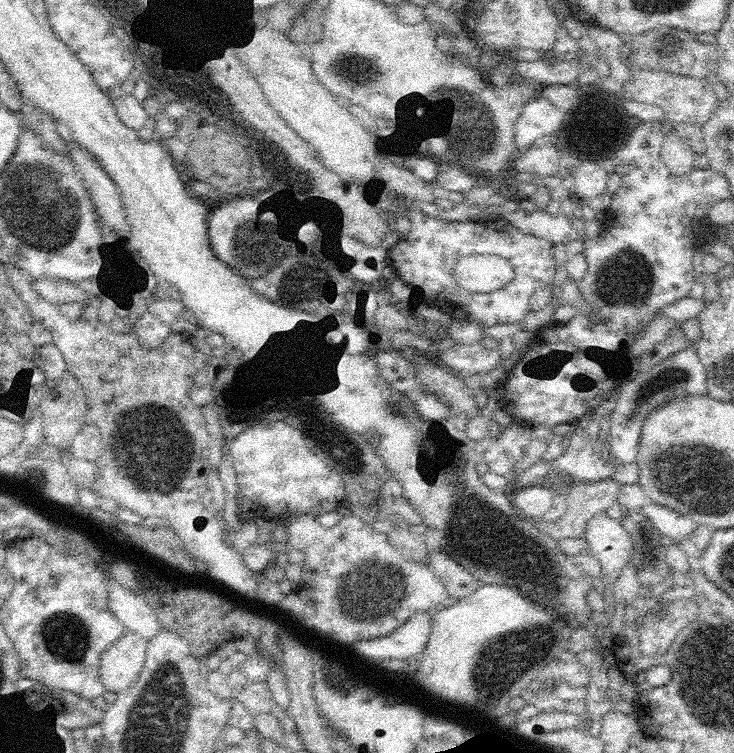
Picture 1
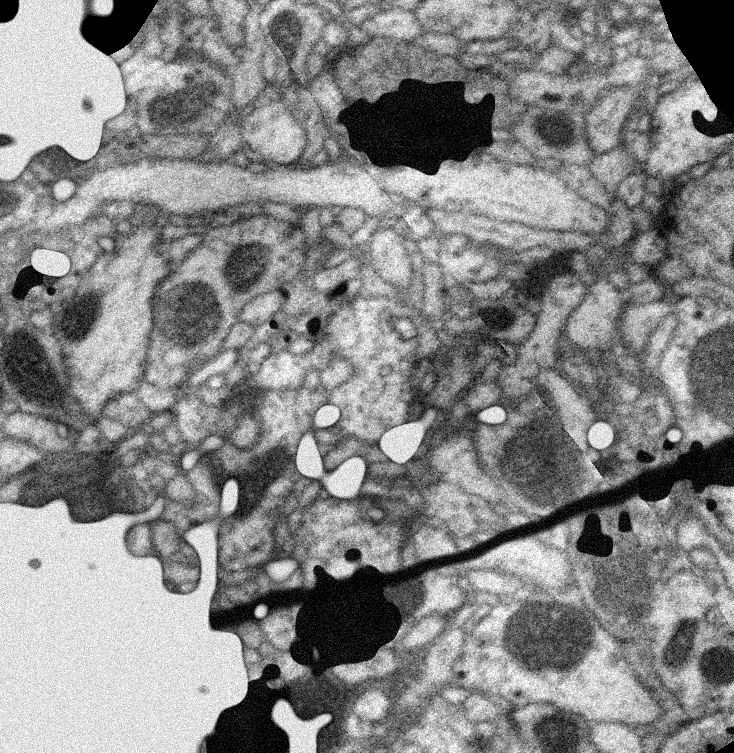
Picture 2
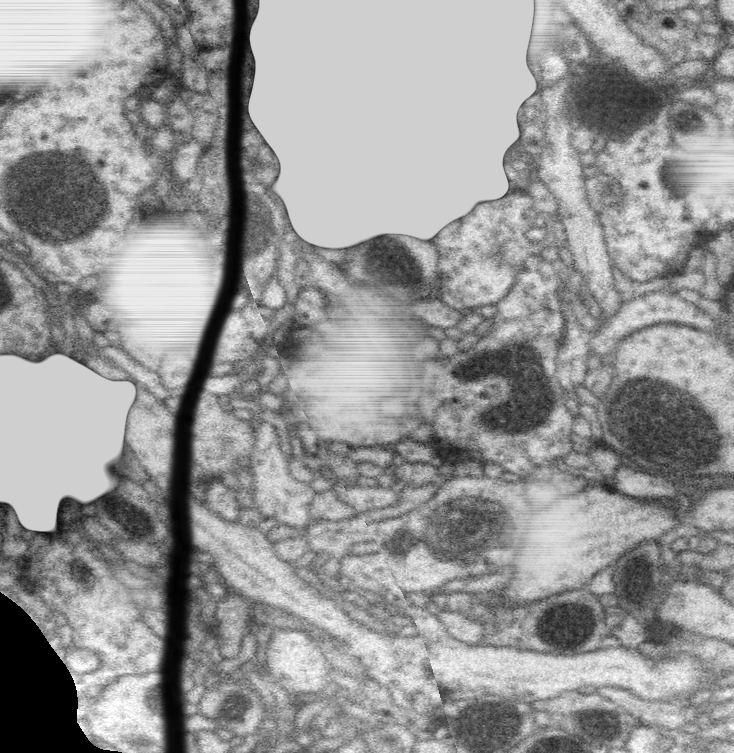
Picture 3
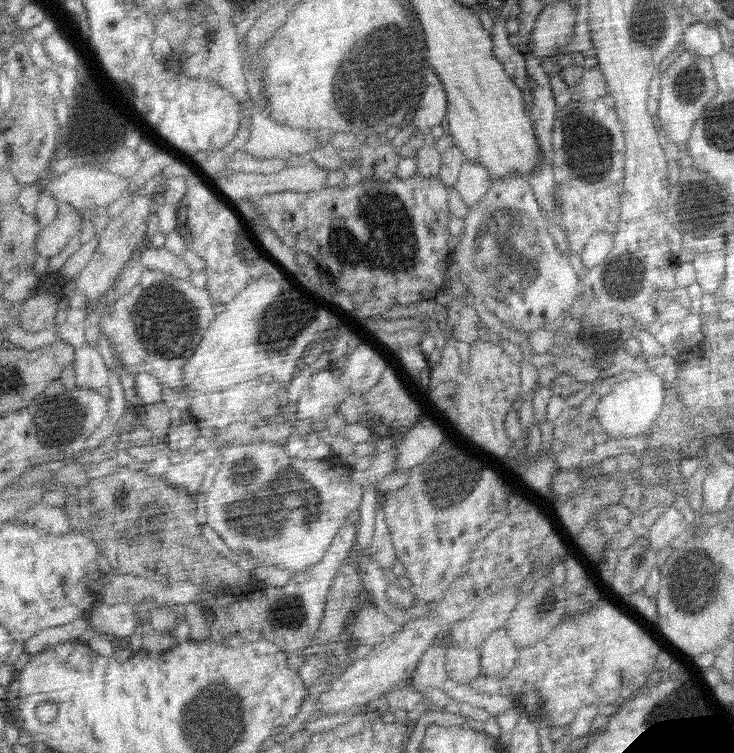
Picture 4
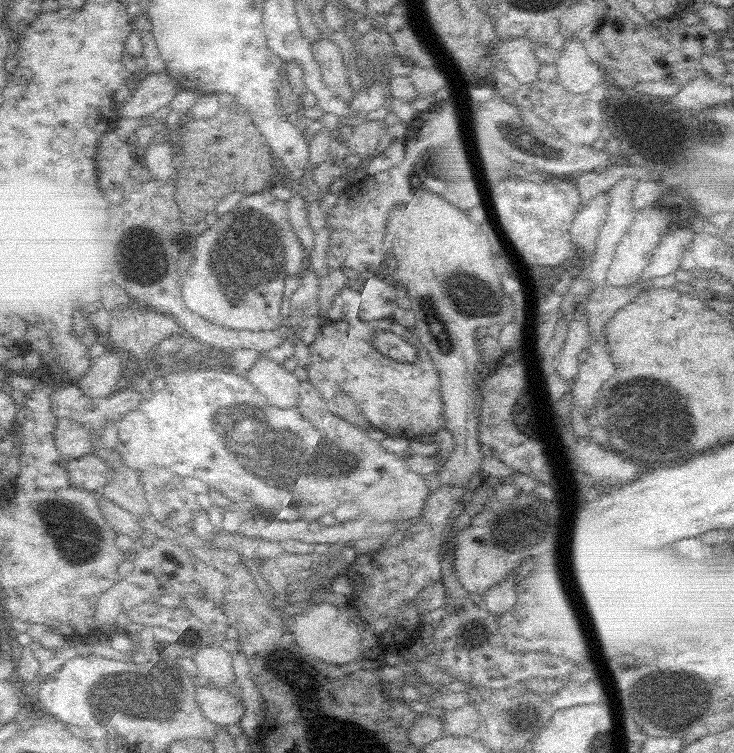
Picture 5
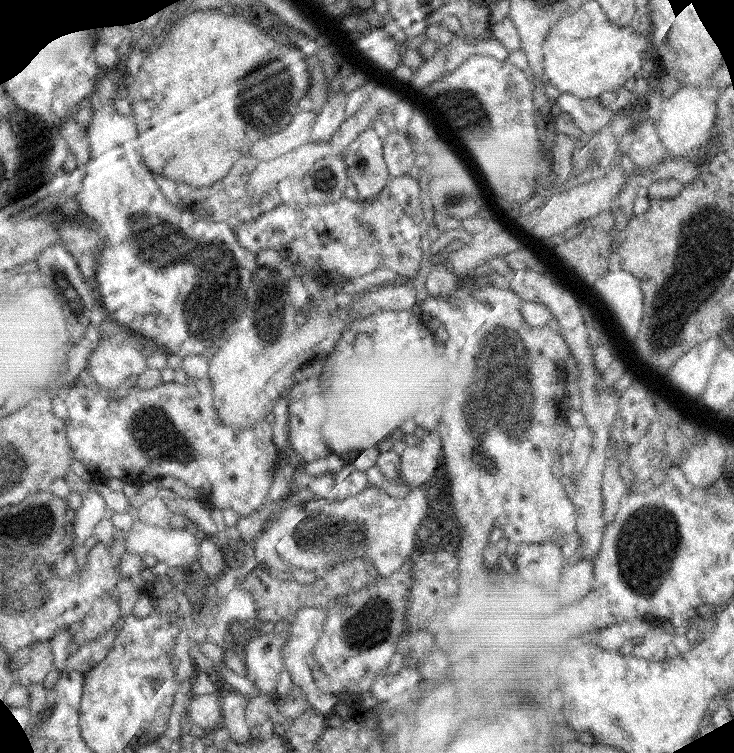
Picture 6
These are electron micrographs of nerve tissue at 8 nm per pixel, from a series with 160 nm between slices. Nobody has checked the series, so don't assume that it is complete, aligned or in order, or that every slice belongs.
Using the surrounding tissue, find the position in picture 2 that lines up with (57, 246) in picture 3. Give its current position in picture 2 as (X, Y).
(717, 337)

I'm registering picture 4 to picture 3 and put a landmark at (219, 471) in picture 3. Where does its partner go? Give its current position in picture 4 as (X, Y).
(483, 477)

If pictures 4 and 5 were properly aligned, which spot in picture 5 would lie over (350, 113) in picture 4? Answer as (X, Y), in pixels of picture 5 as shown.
(619, 398)

